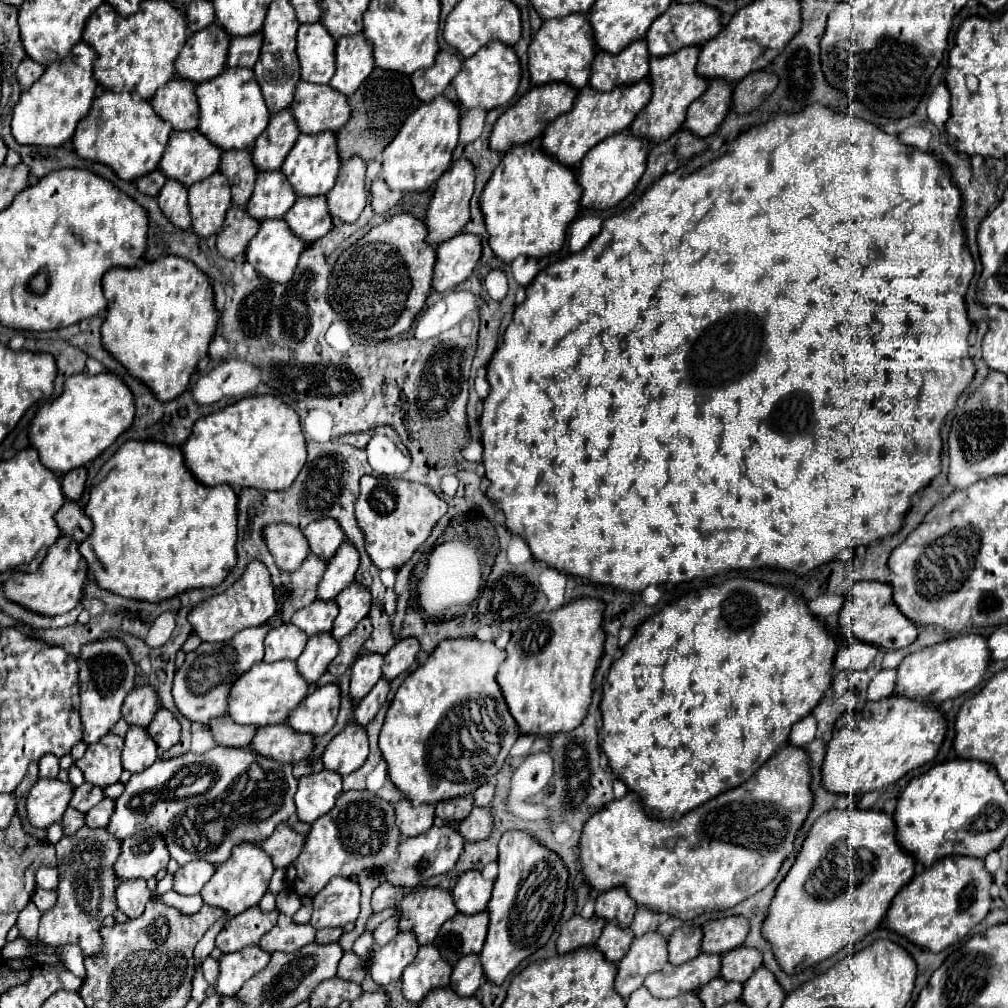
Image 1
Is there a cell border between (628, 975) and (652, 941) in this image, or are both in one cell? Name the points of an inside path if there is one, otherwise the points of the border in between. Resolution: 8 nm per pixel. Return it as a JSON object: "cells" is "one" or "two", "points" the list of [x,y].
{"cells":"one","points":[[633,956]]}

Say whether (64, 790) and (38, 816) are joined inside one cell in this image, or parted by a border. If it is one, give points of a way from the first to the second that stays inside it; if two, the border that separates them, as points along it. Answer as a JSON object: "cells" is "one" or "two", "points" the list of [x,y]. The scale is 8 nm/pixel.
{"cells":"one","points":[[47,795],[39,809]]}

